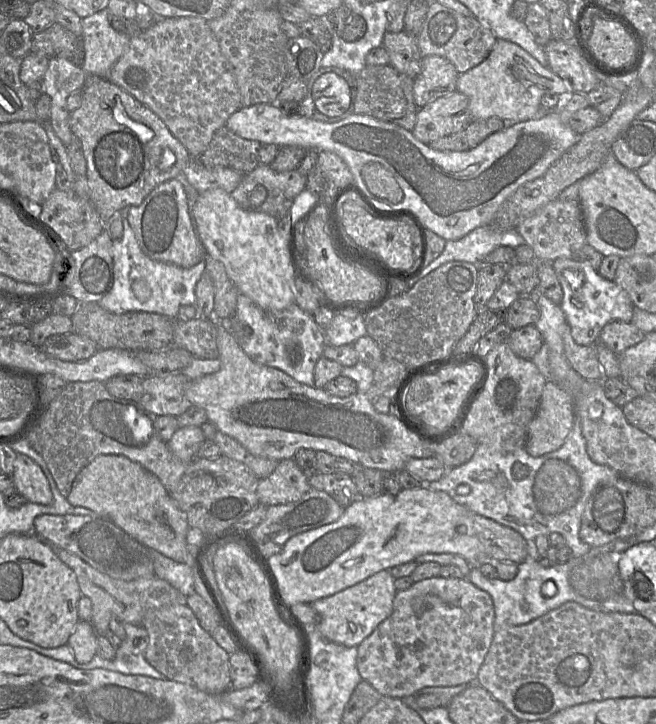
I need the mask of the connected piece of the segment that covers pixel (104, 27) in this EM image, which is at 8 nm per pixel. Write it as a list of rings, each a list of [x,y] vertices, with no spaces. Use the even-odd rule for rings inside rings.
[[[107,8],[82,19],[82,29],[82,68],[87,75],[107,79],[110,69],[127,48],[131,36],[113,28]]]

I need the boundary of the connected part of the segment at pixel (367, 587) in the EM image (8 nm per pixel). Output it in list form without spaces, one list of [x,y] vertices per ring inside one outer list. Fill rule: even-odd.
[[[381,570],[353,586],[313,602],[312,607],[317,614],[314,627],[331,642],[357,647],[391,615],[396,592],[395,579],[390,570]]]

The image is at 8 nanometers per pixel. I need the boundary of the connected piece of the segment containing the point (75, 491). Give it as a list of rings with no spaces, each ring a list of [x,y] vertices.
[[[95,457],[78,473],[66,498],[71,505],[87,508],[113,522],[145,547],[180,563],[197,564],[200,550],[197,548],[192,560],[188,552],[186,514],[154,474],[127,457]]]

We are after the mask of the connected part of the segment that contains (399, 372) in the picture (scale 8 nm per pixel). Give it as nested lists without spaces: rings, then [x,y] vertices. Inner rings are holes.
[[[217,322],[218,335],[217,346],[219,350],[219,359],[222,361],[222,365],[219,371],[207,374],[200,378],[191,380],[185,390],[185,396],[190,401],[192,406],[203,408],[207,414],[209,422],[213,423],[217,429],[224,434],[234,438],[241,445],[243,445],[251,454],[268,459],[274,459],[281,461],[284,459],[294,458],[295,453],[299,449],[312,449],[314,451],[323,451],[330,453],[334,456],[347,459],[356,465],[356,467],[365,467],[380,470],[383,473],[397,473],[401,469],[404,469],[406,462],[412,458],[428,458],[433,456],[433,445],[421,440],[414,432],[408,430],[405,425],[394,414],[383,414],[376,411],[374,403],[381,395],[388,395],[390,391],[394,389],[396,384],[404,377],[407,367],[396,359],[384,356],[379,365],[373,369],[373,383],[367,392],[356,392],[348,397],[341,398],[330,395],[325,389],[317,388],[315,386],[308,386],[297,382],[291,376],[285,372],[270,366],[265,366],[254,362],[236,342],[234,337],[225,329],[225,327]]]

